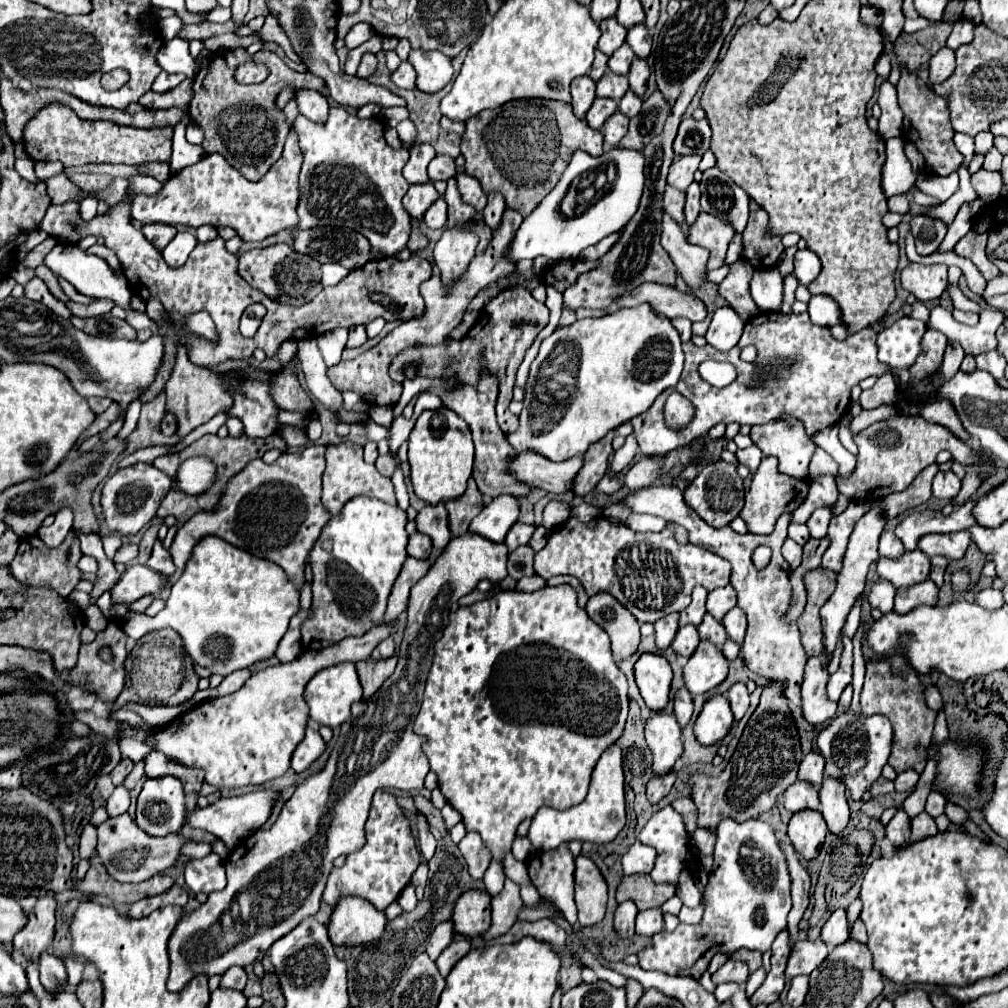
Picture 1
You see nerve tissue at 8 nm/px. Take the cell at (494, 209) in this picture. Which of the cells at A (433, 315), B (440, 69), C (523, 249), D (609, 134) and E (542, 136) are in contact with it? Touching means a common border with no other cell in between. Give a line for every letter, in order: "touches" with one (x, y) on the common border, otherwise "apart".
A: touches (500, 220)
B: apart
C: apart
D: apart
E: touches (500, 193)

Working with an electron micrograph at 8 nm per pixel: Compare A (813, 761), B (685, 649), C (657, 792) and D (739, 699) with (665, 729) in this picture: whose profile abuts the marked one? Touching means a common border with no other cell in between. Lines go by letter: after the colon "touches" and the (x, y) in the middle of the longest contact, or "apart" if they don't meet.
A: apart
B: apart
C: touches (663, 773)
D: apart

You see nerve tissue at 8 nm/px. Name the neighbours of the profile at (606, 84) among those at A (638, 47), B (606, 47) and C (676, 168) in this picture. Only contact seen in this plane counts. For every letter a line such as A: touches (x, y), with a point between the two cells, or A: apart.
A: apart
B: apart
C: apart

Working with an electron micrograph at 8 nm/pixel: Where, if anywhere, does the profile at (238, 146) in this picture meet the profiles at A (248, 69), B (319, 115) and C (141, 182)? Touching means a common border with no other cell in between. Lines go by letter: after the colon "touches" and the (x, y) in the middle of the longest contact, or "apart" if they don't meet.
A: touches (255, 62)
B: touches (308, 88)
C: apart

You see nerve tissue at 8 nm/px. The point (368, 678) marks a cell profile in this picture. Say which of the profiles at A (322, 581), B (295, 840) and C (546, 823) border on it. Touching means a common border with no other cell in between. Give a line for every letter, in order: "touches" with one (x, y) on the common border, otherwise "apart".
A: apart
B: touches (384, 680)
C: apart

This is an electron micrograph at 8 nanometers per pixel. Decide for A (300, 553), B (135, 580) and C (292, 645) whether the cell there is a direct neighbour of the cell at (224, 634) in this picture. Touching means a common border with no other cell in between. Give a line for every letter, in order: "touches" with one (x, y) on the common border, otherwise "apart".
A: touches (246, 551)
B: touches (169, 590)
C: touches (284, 632)

